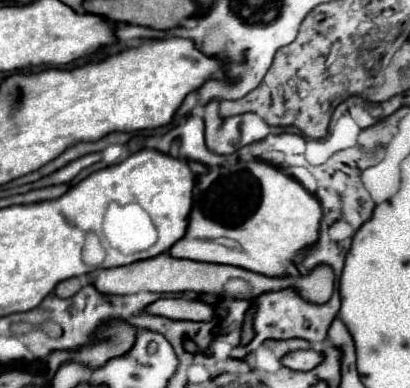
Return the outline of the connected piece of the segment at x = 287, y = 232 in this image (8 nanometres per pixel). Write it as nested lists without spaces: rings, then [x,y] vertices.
[[[238,160],[236,164],[212,166],[208,168],[208,172],[196,176],[194,204],[188,216],[186,234],[168,250],[168,254],[174,258],[186,258],[196,262],[230,264],[264,276],[284,276],[286,266],[292,264],[292,258],[298,256],[300,250],[316,242],[320,218],[322,218],[320,202],[298,180],[286,176],[272,164]]]

